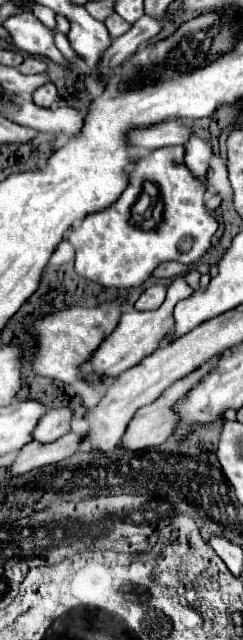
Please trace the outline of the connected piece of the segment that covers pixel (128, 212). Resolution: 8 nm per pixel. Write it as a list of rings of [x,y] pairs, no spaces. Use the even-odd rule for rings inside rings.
[[[167,146],[167,148],[153,150],[151,154],[145,154],[143,158],[139,158],[139,160],[135,162],[135,168],[133,168],[131,174],[129,174],[129,184],[127,184],[127,188],[123,190],[123,194],[121,194],[109,208],[105,208],[105,210],[101,210],[101,212],[95,212],[95,214],[87,214],[87,218],[83,218],[75,228],[71,228],[71,230],[67,232],[67,240],[69,240],[71,246],[75,248],[75,272],[77,272],[79,276],[83,276],[83,278],[87,278],[87,280],[93,280],[93,282],[97,282],[97,284],[101,284],[101,286],[107,286],[107,288],[111,288],[111,286],[113,286],[113,288],[131,288],[131,286],[137,286],[137,278],[141,278],[141,276],[137,276],[137,266],[149,268],[149,270],[145,270],[145,278],[147,278],[157,264],[167,262],[167,260],[177,260],[177,262],[181,262],[181,264],[195,264],[199,258],[203,258],[203,256],[209,252],[209,248],[211,248],[211,238],[213,238],[213,234],[215,234],[217,228],[219,228],[217,218],[215,218],[213,214],[209,214],[207,208],[205,208],[205,204],[203,204],[203,196],[205,196],[205,186],[203,186],[203,182],[197,182],[197,180],[193,178],[191,170],[189,170],[189,168],[185,166],[185,162],[183,162],[183,146]],[[155,188],[157,188],[157,194],[159,194],[159,200],[161,200],[161,202],[157,202],[157,200],[153,202],[153,198],[151,198],[151,204],[147,204],[145,212],[135,212],[135,208],[137,208],[139,202],[141,202],[141,196],[143,196],[143,194],[149,194],[149,190],[155,190]]]

